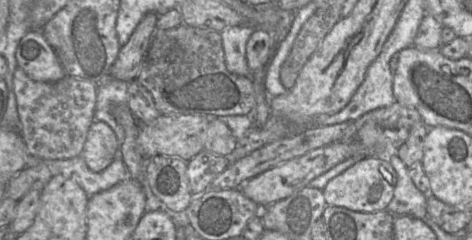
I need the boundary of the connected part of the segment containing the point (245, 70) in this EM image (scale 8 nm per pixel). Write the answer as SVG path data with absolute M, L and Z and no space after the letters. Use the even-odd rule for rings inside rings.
M252 25L230 26L220 32L227 69L235 74L248 76L250 69L246 58L246 44L258 27Z

